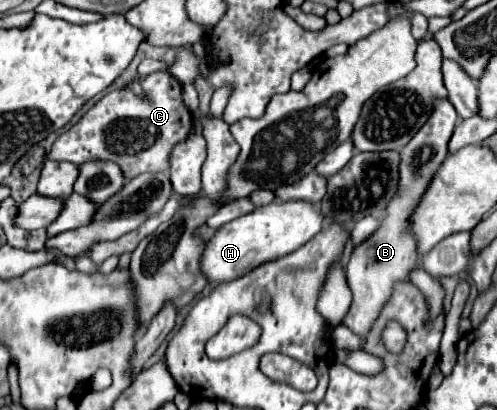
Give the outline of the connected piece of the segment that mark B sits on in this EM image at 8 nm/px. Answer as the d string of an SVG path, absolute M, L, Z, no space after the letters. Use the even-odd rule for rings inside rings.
M440 100L428 124L424 124L424 128L420 128L420 132L400 152L398 194L396 198L388 202L386 218L380 222L378 230L372 236L368 236L362 244L358 244L352 252L352 258L346 268L346 276L348 276L348 286L352 290L354 300L352 300L348 316L344 318L344 324L362 338L370 334L372 324L376 322L384 304L392 296L394 284L410 282L412 270L418 268L420 254L418 254L418 242L412 234L412 212L416 210L422 196L426 194L436 170L448 158L448 142L452 138L456 120L458 120L458 114L452 108L452 104L448 100Z

